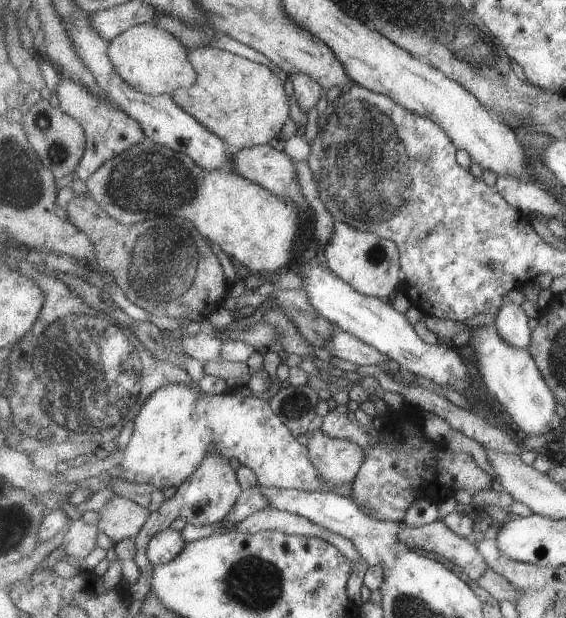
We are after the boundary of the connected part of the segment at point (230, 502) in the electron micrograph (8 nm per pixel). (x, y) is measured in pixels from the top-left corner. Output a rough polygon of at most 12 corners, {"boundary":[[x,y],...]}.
{"boundary":[[209,451],[199,469],[136,536],[132,600],[149,595],[151,539],[183,518],[222,522],[244,489],[229,459]]}

